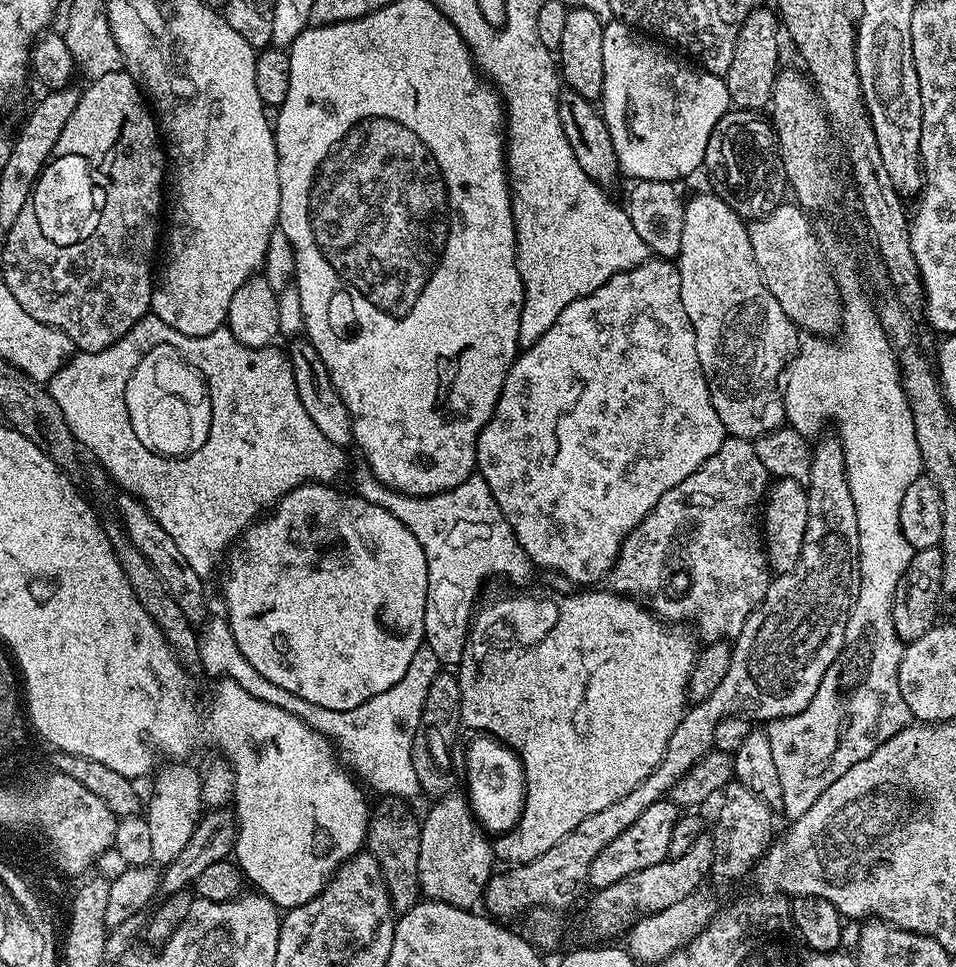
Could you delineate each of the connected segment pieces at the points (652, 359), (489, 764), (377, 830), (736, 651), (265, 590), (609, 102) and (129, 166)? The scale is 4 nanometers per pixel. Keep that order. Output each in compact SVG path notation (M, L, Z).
M649 258L637 268L614 274L605 284L598 286L598 290L570 302L566 310L558 314L554 326L550 326L550 330L546 330L538 342L517 355L506 374L494 414L476 440L476 472L484 479L486 486L490 486L490 494L494 494L494 502L498 502L498 510L502 510L506 522L512 527L525 557L538 568L553 568L561 572L576 586L596 586L599 580L607 577L616 565L621 542L640 525L650 510L654 510L654 506L658 506L658 498L662 498L666 490L690 478L694 470L718 454L718 446L722 446L726 435L722 418L718 418L714 410L708 383L702 374L702 362L698 362L694 326L690 326L690 318L686 318L682 290L676 286L680 283L677 265L671 259L664 258L659 261L660 269L656 268L655 262L655 259Z
M483 734L473 737L466 752L469 804L481 827L490 834L503 834L520 821L525 806L524 767L515 749Z
M394 798L373 811L368 825L367 851L377 859L390 903L395 913L402 913L419 903L421 897L418 882L418 850L420 849L419 825L408 818L407 806L401 799Z
M836 434L821 435L815 441L812 448L812 461L810 462L810 474L806 481L808 489L808 505L806 514L806 538L802 542L800 561L793 572L777 575L771 581L766 590L766 598L752 611L750 618L746 618L746 626L742 626L740 635L732 644L732 657L730 658L730 670L726 670L726 678L702 702L692 704L685 711L682 722L678 722L678 730L670 734L670 742L662 762L652 773L630 790L626 798L618 798L614 806L606 806L606 810L598 810L598 814L590 814L583 822L578 822L562 842L550 846L546 854L534 858L529 864L517 864L509 867L508 872L497 871L488 879L488 885L484 891L483 907L489 917L500 922L508 922L511 916L523 917L533 910L561 910L568 908L584 891L589 891L590 885L590 862L627 830L634 822L638 822L642 810L646 806L654 806L654 802L665 799L671 793L672 788L702 758L713 751L714 726L727 716L745 716L756 722L771 722L781 720L784 716L793 716L806 706L810 706L810 698L814 698L814 690L818 690L818 682L822 682L822 674L830 670L834 658L844 645L846 634L846 622L856 600L856 590L860 586L860 547L858 546L858 514L854 510L854 500L851 497L847 482L847 466L844 462L843 444Z
M311 482L300 484L286 493L267 515L244 529L235 541L231 549L232 557L228 560L228 573L224 576L223 611L238 649L264 678L306 702L324 706L329 710L351 710L401 681L413 661L414 652L424 643L428 571L426 554L422 554L418 538L414 538L414 534L410 534L410 530L406 530L406 526L402 526L402 522L398 522L398 518L394 518L390 510L382 510L382 506L374 506L374 502L366 502L351 491L339 492L338 489L336 486Z
M615 18L607 21L602 34L604 55L604 94L602 115L614 142L614 154L620 163L621 173L638 180L679 181L679 176L700 172L706 154L706 142L718 118L730 110L728 85L725 77L705 72L699 66L683 68L663 43L649 38L645 33L623 24Z
M126 70L121 72L108 73L98 78L97 80L91 81L81 91L80 97L78 98L78 106L74 106L74 114L70 114L70 118L66 121L66 126L62 126L62 134L58 134L58 142L54 142L54 150L50 150L48 155L48 161L44 163L44 168L40 172L40 177L36 180L36 184L32 187L32 193L30 198L26 202L26 206L22 206L22 214L18 214L18 222L14 222L14 226L10 231L3 237L4 239L4 276L2 276L2 282L10 290L10 294L14 294L14 298L18 298L18 302L22 306L22 310L26 310L26 314L30 314L30 318L38 318L38 322L42 322L56 328L59 332L64 332L68 337L71 338L73 345L79 351L82 352L101 352L110 347L114 342L118 342L123 338L124 335L138 323L141 318L149 315L152 306L152 290L154 287L154 272L152 276L152 259L156 256L156 239L161 239L162 228L160 232L160 207L165 207L166 196L164 200L164 184L166 188L166 148L162 143L162 133L157 125L156 117L153 109L146 103L145 93L142 91L139 84L136 83L136 77L131 76Z

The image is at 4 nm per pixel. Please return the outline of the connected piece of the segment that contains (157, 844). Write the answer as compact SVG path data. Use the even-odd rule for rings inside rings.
M184 762L175 764L178 765L155 773L154 795L146 804L147 824L152 836L152 864L156 866L174 862L174 858L185 849L186 842L193 837L197 822L204 812L199 771L184 765L187 764Z

